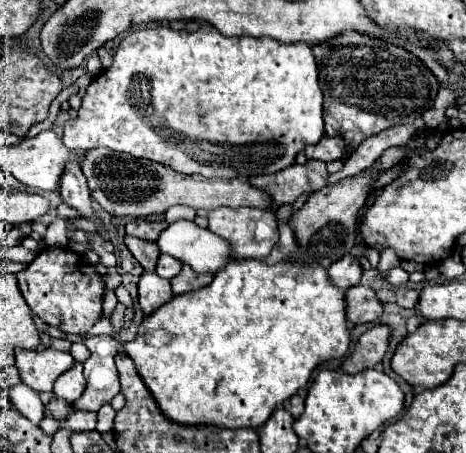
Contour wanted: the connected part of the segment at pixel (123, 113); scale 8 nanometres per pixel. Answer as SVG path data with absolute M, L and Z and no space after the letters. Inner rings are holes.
M203 25L197 31L175 31L169 27L153 27L153 29L137 29L129 33L117 47L113 55L113 65L99 73L83 95L83 105L77 113L77 119L65 123L63 143L73 149L89 151L93 147L109 147L111 151L129 153L133 157L151 159L157 163L165 163L179 173L195 175L199 173L205 179L241 179L247 181L253 175L277 173L289 165L293 165L295 155L301 153L307 145L317 145L323 139L323 91L319 87L317 63L313 59L311 47L307 43L291 43L283 45L273 39L253 39L253 37L225 37L215 27Z

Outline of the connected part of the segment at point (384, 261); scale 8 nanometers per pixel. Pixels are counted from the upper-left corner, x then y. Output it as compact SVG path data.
M385 249L385 251L381 251L381 261L379 261L377 271L387 271L387 269L397 267L397 265L401 265L401 259L395 255L393 249Z

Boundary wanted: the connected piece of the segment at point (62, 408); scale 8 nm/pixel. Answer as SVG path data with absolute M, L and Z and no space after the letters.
M53 397L53 399L45 405L45 413L47 413L47 415L55 415L57 419L65 419L71 411L73 411L73 409L71 409L63 399L57 399L57 397Z

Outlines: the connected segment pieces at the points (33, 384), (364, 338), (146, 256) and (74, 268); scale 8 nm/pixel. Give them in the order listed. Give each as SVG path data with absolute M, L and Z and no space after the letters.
M17 349L15 353L21 381L39 393L51 391L55 379L67 369L71 369L75 363L71 353L63 353L57 349L45 349L45 351Z
M387 325L371 327L365 335L361 335L355 351L343 361L343 371L359 373L379 365L389 347L389 337L391 337L391 329Z
M125 237L125 245L131 251L131 255L141 263L145 271L155 271L157 259L159 259L159 249L153 241L143 241L137 237Z
M47 247L35 257L33 263L17 273L17 281L31 311L51 327L59 327L65 333L85 335L101 317L103 279L83 255L69 249Z

